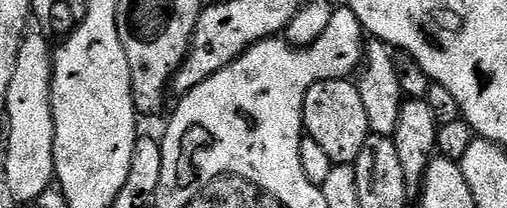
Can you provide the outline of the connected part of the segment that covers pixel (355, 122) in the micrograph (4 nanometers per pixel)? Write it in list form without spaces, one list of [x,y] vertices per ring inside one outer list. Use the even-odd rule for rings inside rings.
[[[347,78],[315,83],[304,95],[302,131],[327,153],[333,165],[355,164],[370,134],[362,93],[358,93],[355,82]]]

